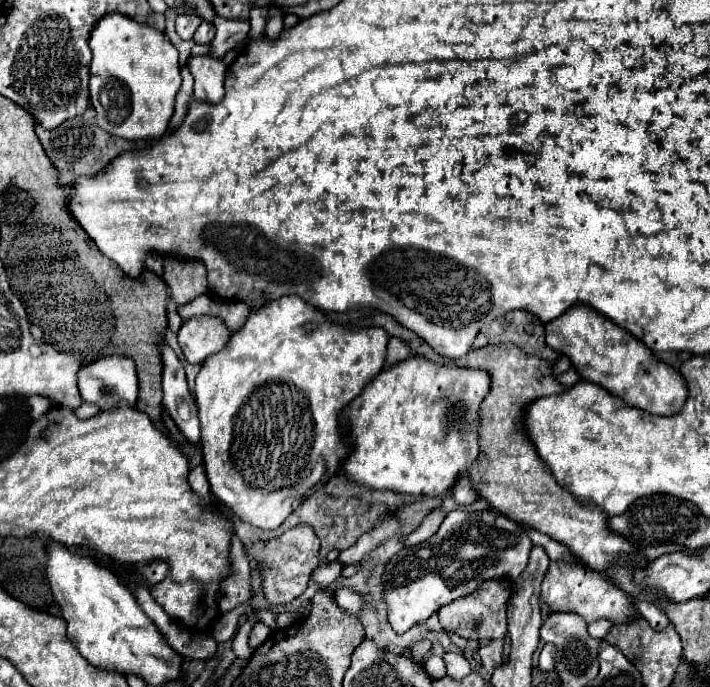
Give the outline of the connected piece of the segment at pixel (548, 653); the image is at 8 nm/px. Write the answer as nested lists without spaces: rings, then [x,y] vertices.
[[[544,645],[544,649],[542,649],[542,653],[540,653],[540,663],[538,663],[538,667],[542,669],[542,671],[548,671],[548,669],[554,669],[554,655],[552,655],[552,647],[550,645]]]

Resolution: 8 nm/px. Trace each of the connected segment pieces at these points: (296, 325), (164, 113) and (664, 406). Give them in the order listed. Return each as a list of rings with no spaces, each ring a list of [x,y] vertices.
[[[286,295],[280,297],[268,305],[264,305],[260,311],[250,313],[246,325],[236,331],[228,345],[216,353],[210,355],[204,363],[202,369],[196,377],[196,403],[198,403],[198,417],[200,417],[200,431],[202,431],[202,449],[204,449],[204,465],[206,465],[206,475],[210,481],[210,491],[212,495],[224,503],[228,509],[232,509],[234,515],[238,515],[242,521],[260,527],[260,529],[268,529],[274,531],[282,525],[282,521],[294,511],[298,509],[298,505],[304,503],[306,497],[310,497],[316,489],[324,487],[340,469],[342,461],[348,457],[350,453],[350,445],[346,443],[346,433],[344,427],[340,425],[340,415],[346,409],[346,405],[350,405],[366,387],[366,383],[376,377],[382,367],[384,367],[384,357],[386,357],[386,345],[388,345],[388,333],[382,327],[360,327],[356,325],[356,329],[352,327],[344,327],[344,325],[336,325],[330,319],[326,319],[324,311],[316,309],[314,305],[302,301],[296,295]]]
[[[122,13],[104,15],[90,31],[88,47],[92,51],[88,89],[90,101],[98,113],[98,125],[122,139],[160,139],[170,125],[170,117],[174,115],[174,101],[182,83],[178,49],[158,29],[146,23],[138,23]]]
[[[576,305],[568,309],[564,317],[550,321],[546,325],[546,343],[552,349],[568,355],[586,381],[602,385],[642,411],[672,415],[678,413],[686,403],[688,389],[680,371],[664,361],[658,361],[638,337],[632,337],[632,333],[620,329],[616,323],[608,321],[600,313],[594,313],[586,305]]]

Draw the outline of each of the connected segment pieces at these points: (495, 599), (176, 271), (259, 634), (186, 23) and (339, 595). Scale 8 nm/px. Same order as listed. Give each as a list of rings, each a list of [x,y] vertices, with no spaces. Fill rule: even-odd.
[[[500,579],[496,581],[484,581],[476,593],[470,593],[468,597],[460,597],[448,605],[444,605],[438,611],[438,619],[444,631],[458,631],[464,629],[466,639],[480,639],[480,641],[492,641],[492,639],[504,639],[508,633],[506,612],[510,600],[510,587],[506,587]]]
[[[164,259],[164,281],[170,289],[170,297],[176,305],[188,305],[200,295],[206,295],[206,267],[200,261],[178,261],[178,259]]]
[[[257,623],[254,625],[250,632],[250,637],[249,637],[249,644],[252,649],[258,648],[260,645],[270,637],[270,629],[264,625],[263,623]]]
[[[182,13],[176,17],[176,33],[182,39],[192,39],[192,35],[200,23],[202,23],[202,19],[196,13]]]
[[[338,589],[338,591],[334,591],[334,599],[336,599],[336,603],[338,603],[342,609],[346,609],[350,615],[360,617],[360,611],[362,611],[362,607],[364,607],[364,597],[362,597],[362,595],[358,595],[358,593],[352,591],[352,589]]]

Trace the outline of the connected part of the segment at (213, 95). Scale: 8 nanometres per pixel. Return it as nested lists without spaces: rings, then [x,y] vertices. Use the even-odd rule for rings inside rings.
[[[190,55],[188,69],[194,77],[194,97],[200,101],[218,103],[224,97],[226,65],[212,55]]]

